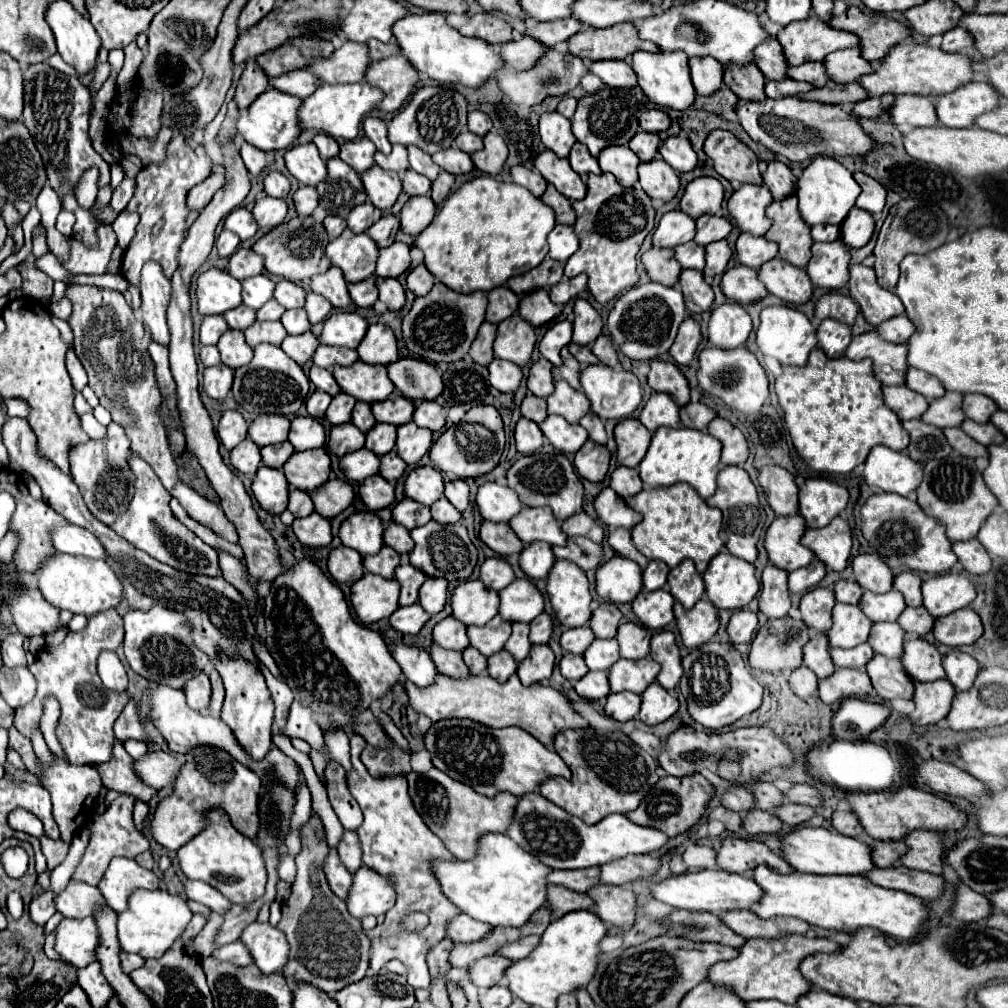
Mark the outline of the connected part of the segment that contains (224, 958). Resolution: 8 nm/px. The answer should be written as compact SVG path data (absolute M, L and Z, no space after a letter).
M237 940L237 942L231 942L231 944L225 944L217 950L213 950L211 954L217 962L229 962L233 966L249 966L253 964L253 958L249 956L247 948Z

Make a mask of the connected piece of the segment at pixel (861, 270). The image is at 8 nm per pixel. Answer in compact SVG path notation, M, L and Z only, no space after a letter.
M863 264L851 266L849 292L851 292L851 298L859 304L865 320L875 328L893 316L905 314L905 308L899 296L889 290L883 290L877 284L875 270Z

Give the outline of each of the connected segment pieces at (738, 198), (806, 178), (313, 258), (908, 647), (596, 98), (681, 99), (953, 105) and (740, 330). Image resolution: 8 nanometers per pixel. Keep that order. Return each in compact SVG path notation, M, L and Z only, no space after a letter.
M741 184L741 188L731 194L727 206L741 232L763 236L771 228L771 220L765 216L765 208L771 202L773 196L765 186Z
M817 156L813 162L803 170L797 182L797 198L799 198L799 212L809 226L815 224L841 224L849 210L855 206L861 188L853 180L853 174L841 166L835 158Z
M297 216L289 222L279 224L269 234L265 234L261 240L257 240L253 250L265 258L265 268L269 274L287 278L291 282L303 282L315 274L325 272L331 266L329 258L325 256L327 242L329 242L329 236L325 234L323 226L313 216L307 216L307 218Z
M925 638L905 640L901 662L915 682L933 682L945 678L943 656L939 654L937 646Z
M603 86L595 94L587 94L579 100L577 112L573 116L573 134L575 138L585 144L591 156L599 156L599 152L611 144L629 144L629 140L637 134L639 120L637 120L637 100L629 90L609 88Z
M635 52L631 56L631 68L637 74L637 84L645 92L645 96L663 108L673 108L673 110L685 110L693 104L695 100L695 88L689 78L689 66L687 66L687 56L685 52Z
M967 82L959 88L955 88L953 92L933 98L933 106L937 112L939 124L949 126L949 128L969 128L969 126L973 126L973 120L979 114L997 108L997 104L999 104L999 94L993 92L993 88L987 82Z
M725 302L711 312L709 342L717 348L737 348L747 342L751 316L737 302Z

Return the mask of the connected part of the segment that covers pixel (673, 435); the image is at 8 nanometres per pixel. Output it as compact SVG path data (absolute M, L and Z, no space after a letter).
M685 426L679 428L659 428L653 434L651 446L639 464L641 480L647 486L671 486L677 482L691 484L701 498L713 496L717 490L717 474L721 462L721 442L707 432L689 430Z

